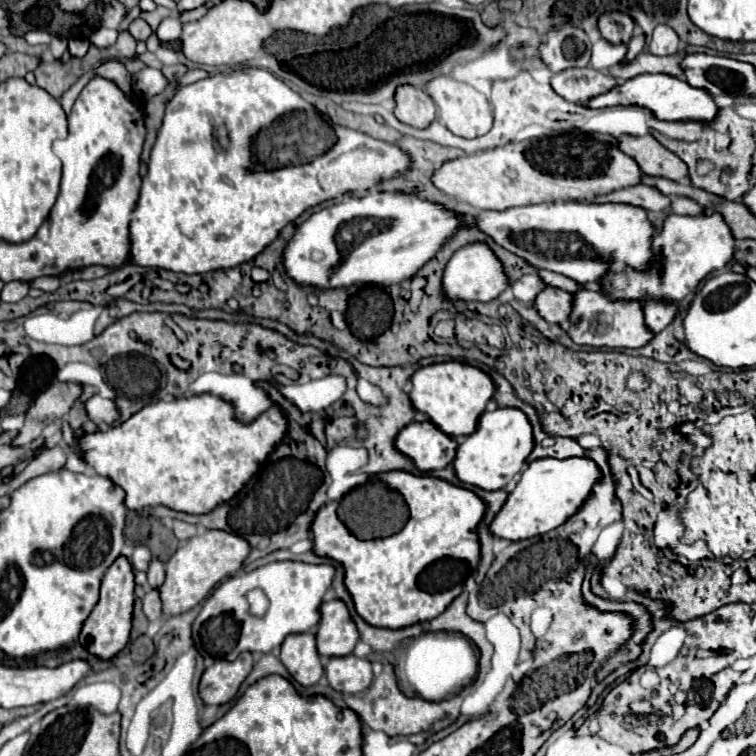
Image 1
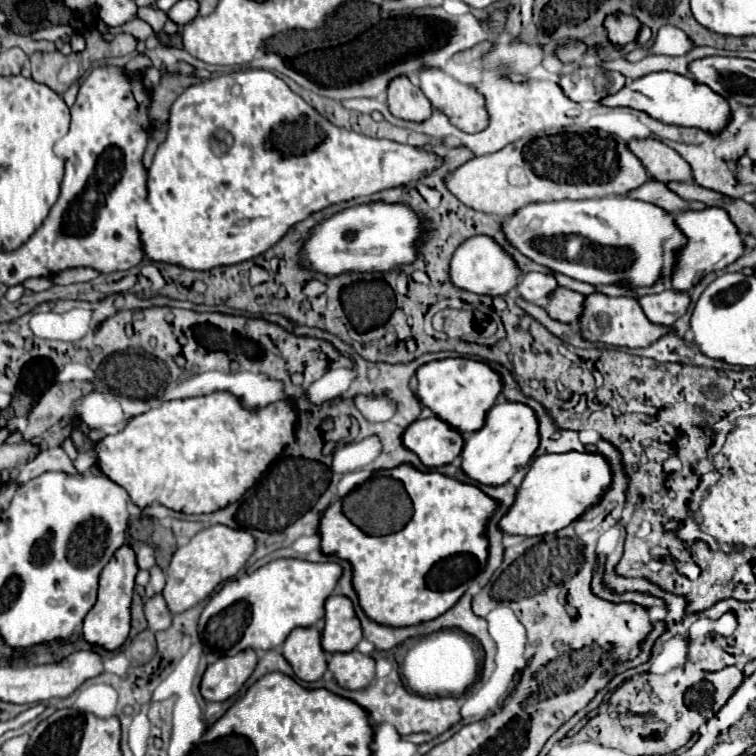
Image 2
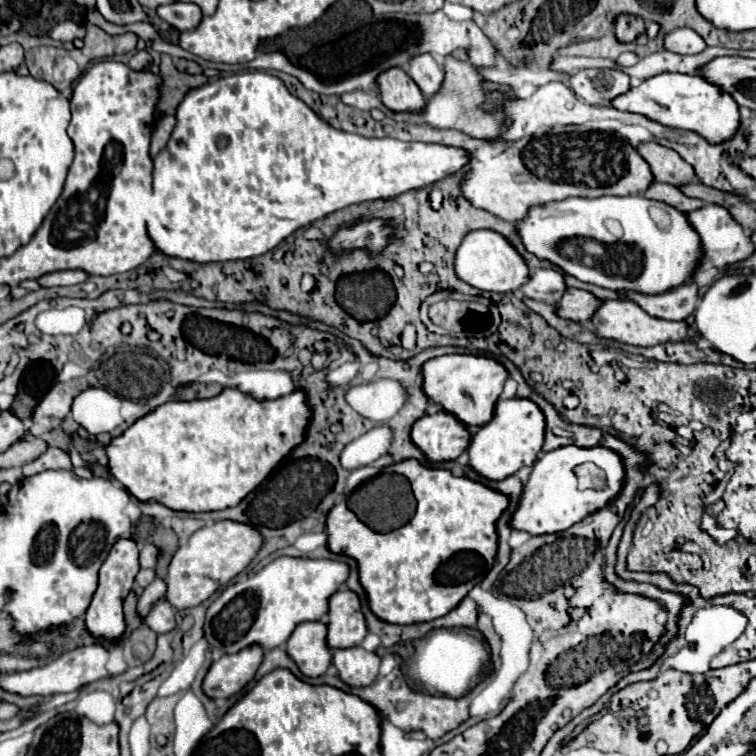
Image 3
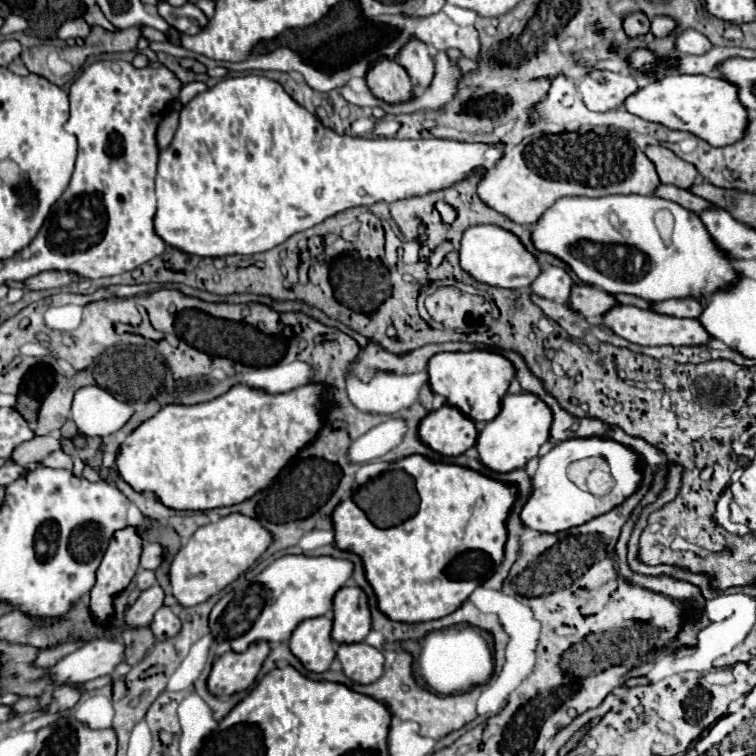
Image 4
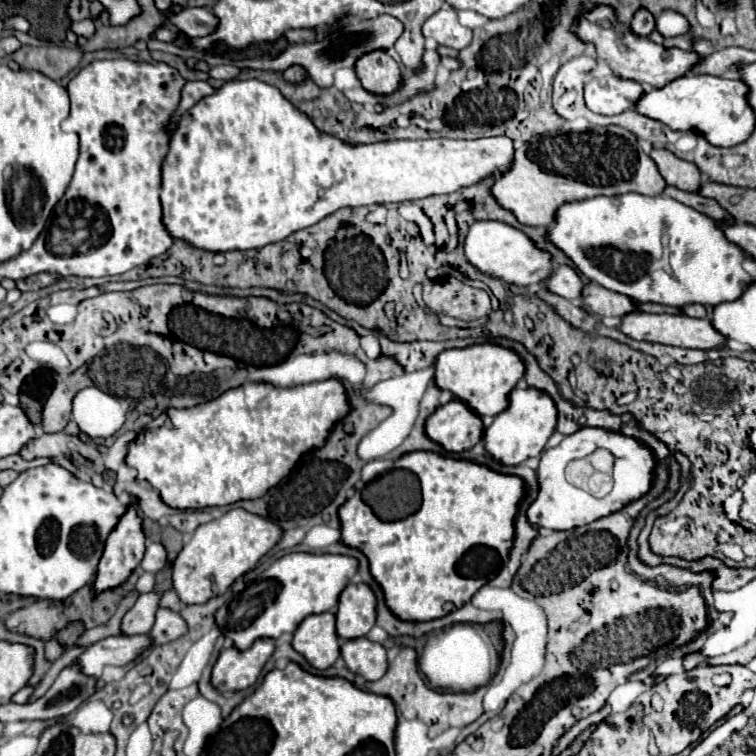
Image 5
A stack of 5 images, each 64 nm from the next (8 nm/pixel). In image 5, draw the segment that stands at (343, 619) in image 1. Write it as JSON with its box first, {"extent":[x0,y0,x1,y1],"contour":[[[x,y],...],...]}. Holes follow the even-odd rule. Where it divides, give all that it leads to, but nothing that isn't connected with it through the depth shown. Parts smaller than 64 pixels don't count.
{"extent":[336,584,376,638],"contour":[[[348,584],[340,594],[336,630],[340,638],[366,636],[376,622],[376,594],[368,584]]]}

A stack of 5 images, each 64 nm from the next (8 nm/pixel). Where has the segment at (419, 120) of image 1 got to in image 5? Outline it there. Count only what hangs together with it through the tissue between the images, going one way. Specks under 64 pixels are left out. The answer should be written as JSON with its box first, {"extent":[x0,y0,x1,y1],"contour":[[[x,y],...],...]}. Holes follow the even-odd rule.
{"extent":[354,50,400,94],"contour":[[[374,50],[360,56],[354,70],[362,86],[372,94],[390,94],[400,86],[400,64],[394,62],[384,50]]]}

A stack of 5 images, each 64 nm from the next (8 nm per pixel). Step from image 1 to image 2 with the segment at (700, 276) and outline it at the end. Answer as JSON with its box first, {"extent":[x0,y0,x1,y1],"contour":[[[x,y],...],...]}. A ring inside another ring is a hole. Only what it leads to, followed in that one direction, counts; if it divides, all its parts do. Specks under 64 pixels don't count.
{"extent":[670,206,744,292],"contour":[[[708,206],[700,212],[688,210],[688,212],[680,212],[676,214],[676,222],[680,226],[680,230],[688,236],[688,244],[680,254],[680,262],[674,268],[674,276],[670,280],[670,286],[674,290],[680,292],[690,292],[690,288],[700,282],[702,276],[722,270],[728,264],[732,264],[734,260],[738,260],[744,254],[744,240],[742,234],[738,232],[738,228],[734,226],[734,222],[730,220],[728,212],[724,208],[716,208],[716,206]]]}

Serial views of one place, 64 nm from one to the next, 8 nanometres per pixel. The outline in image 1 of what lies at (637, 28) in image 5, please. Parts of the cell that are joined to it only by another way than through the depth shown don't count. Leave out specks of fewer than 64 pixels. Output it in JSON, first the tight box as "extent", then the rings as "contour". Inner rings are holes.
{"extent":[598,12,634,44],"contour":[[[606,12],[600,22],[598,28],[602,32],[602,36],[612,42],[612,44],[622,44],[628,42],[632,38],[634,32],[634,20],[628,14],[622,12]]]}

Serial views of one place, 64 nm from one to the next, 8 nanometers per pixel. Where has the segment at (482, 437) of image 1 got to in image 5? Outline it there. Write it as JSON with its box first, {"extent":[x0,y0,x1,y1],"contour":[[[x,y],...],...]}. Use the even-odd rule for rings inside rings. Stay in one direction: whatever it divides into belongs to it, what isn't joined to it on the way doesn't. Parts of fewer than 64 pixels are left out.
{"extent":[484,388,558,464],"contour":[[[514,388],[510,392],[510,406],[504,412],[500,412],[484,432],[486,452],[500,460],[502,464],[522,464],[526,458],[540,456],[548,438],[556,430],[556,420],[558,420],[556,404],[544,390]]]}

